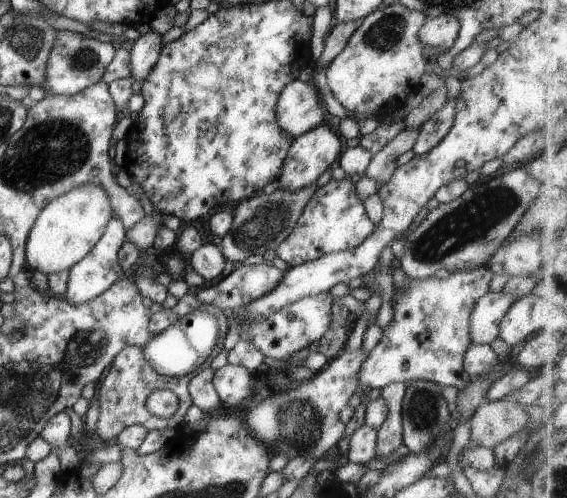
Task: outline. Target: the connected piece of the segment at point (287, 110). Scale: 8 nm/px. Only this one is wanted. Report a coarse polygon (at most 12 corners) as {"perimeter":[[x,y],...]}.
{"perimeter":[[291,80],[275,102],[293,138],[325,115],[318,88]]}

